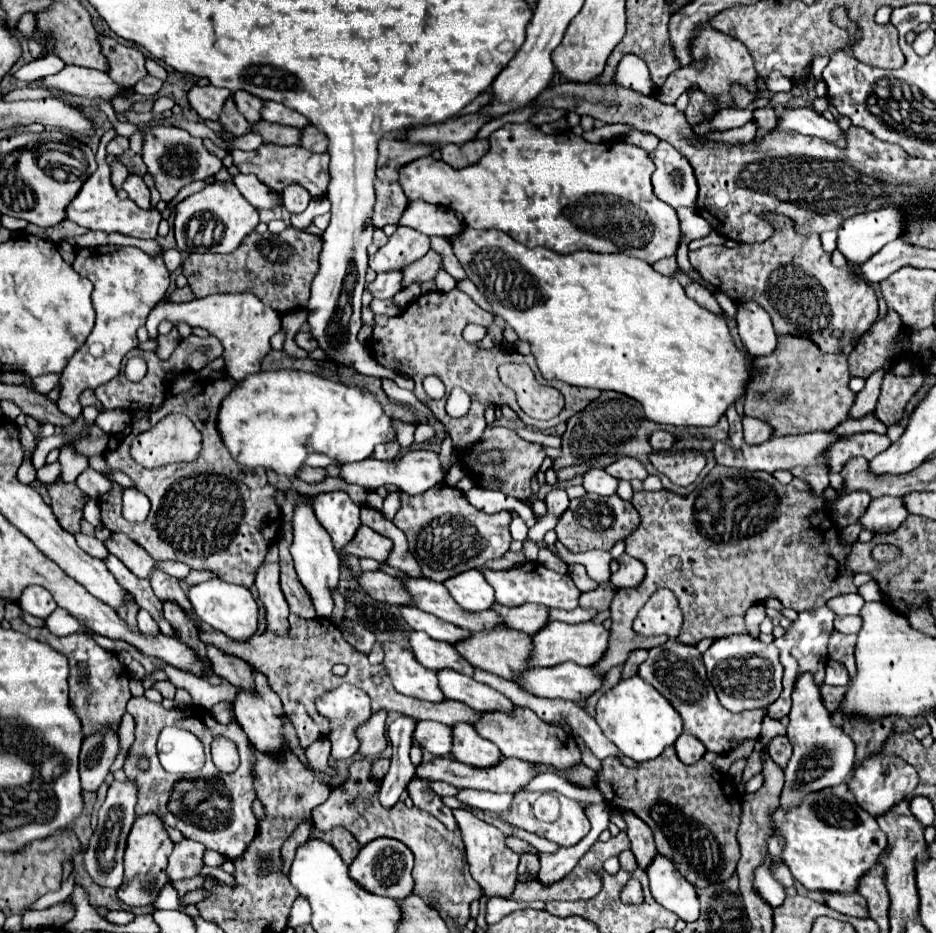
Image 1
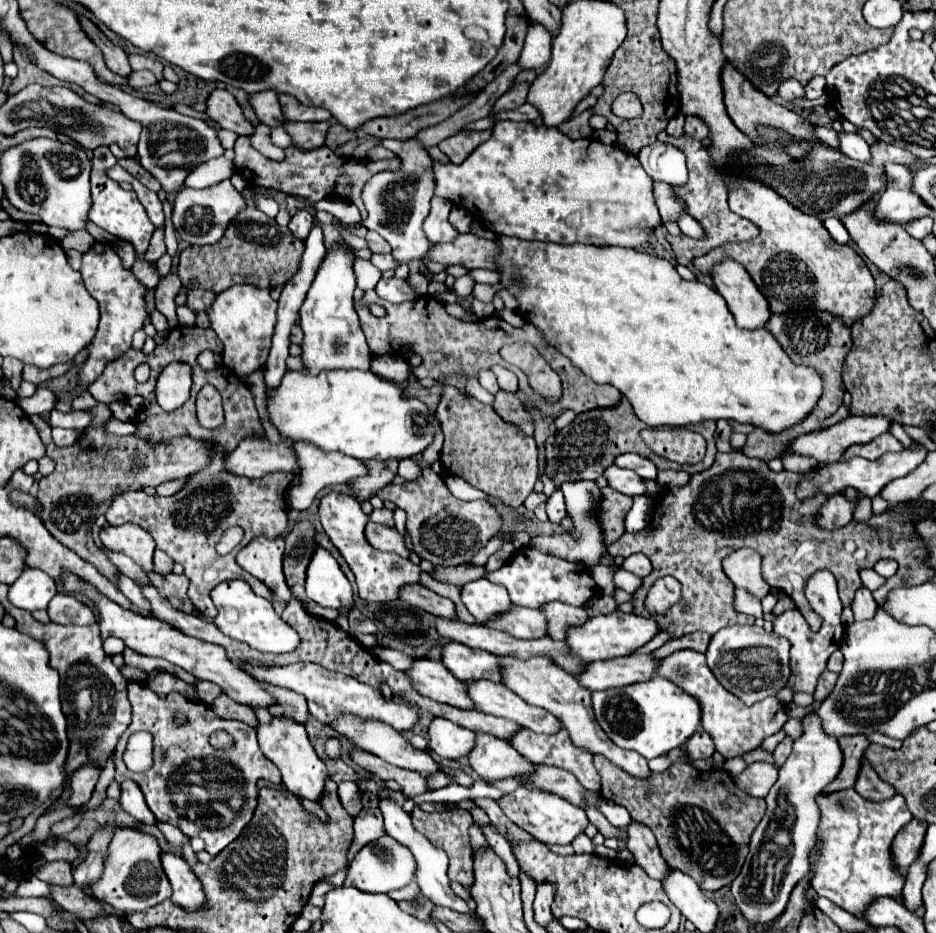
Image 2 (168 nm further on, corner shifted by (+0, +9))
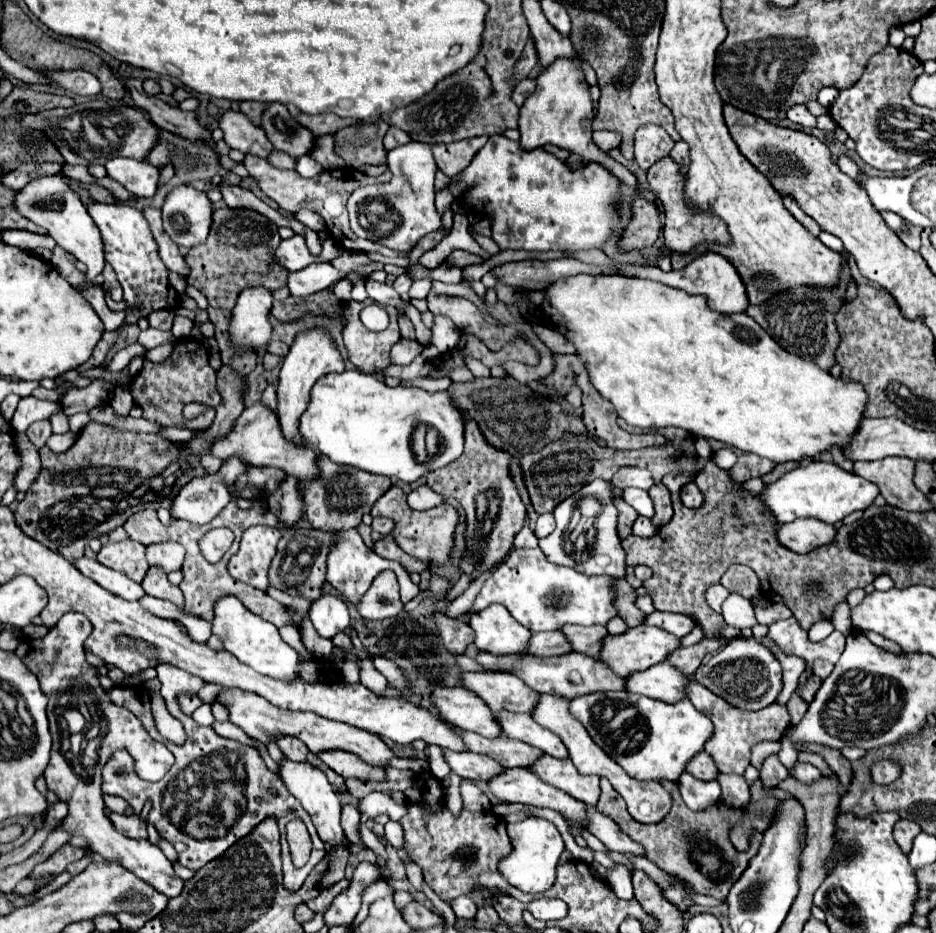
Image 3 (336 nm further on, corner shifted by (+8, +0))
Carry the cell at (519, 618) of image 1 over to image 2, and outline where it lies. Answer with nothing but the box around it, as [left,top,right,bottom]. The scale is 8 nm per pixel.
[539,601,589,641]

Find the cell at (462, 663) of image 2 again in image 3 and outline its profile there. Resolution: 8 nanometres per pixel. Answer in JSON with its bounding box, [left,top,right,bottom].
[463,672,539,714]

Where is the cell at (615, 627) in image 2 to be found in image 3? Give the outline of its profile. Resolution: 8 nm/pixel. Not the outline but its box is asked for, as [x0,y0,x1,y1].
[599,626,681,676]

